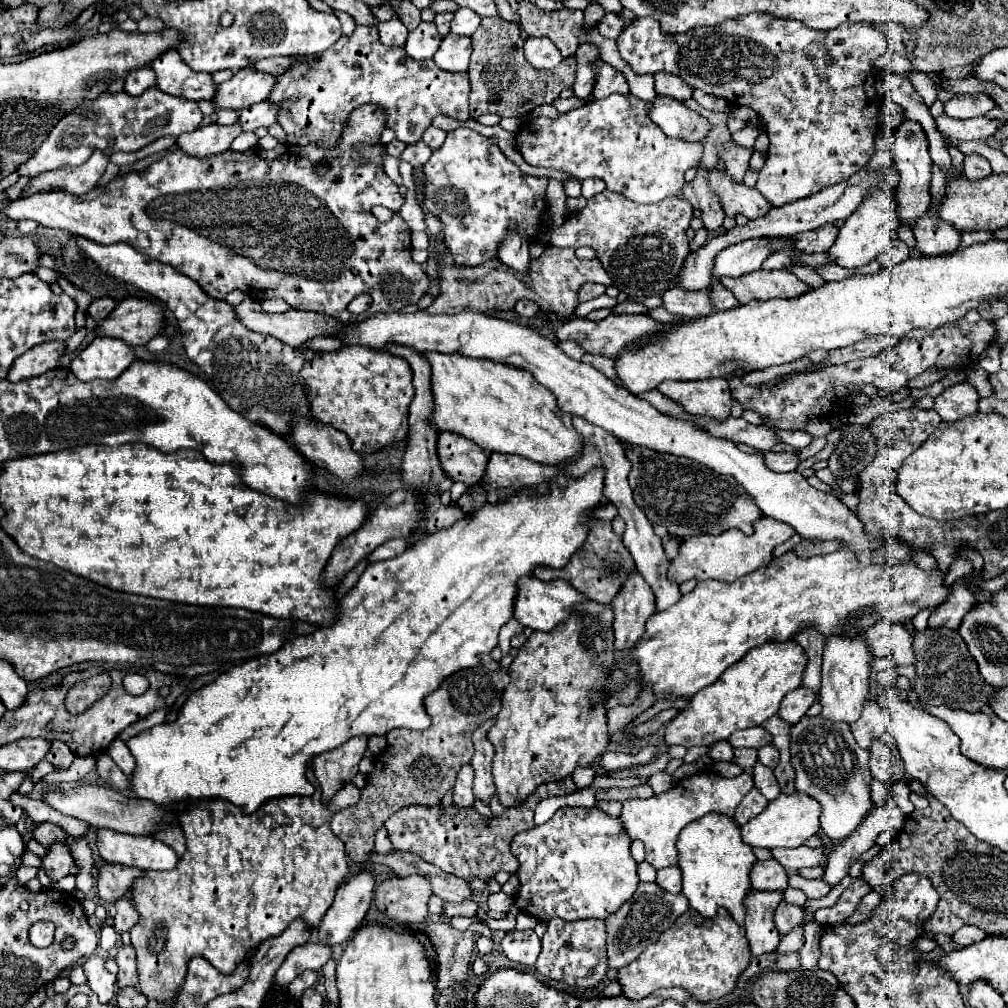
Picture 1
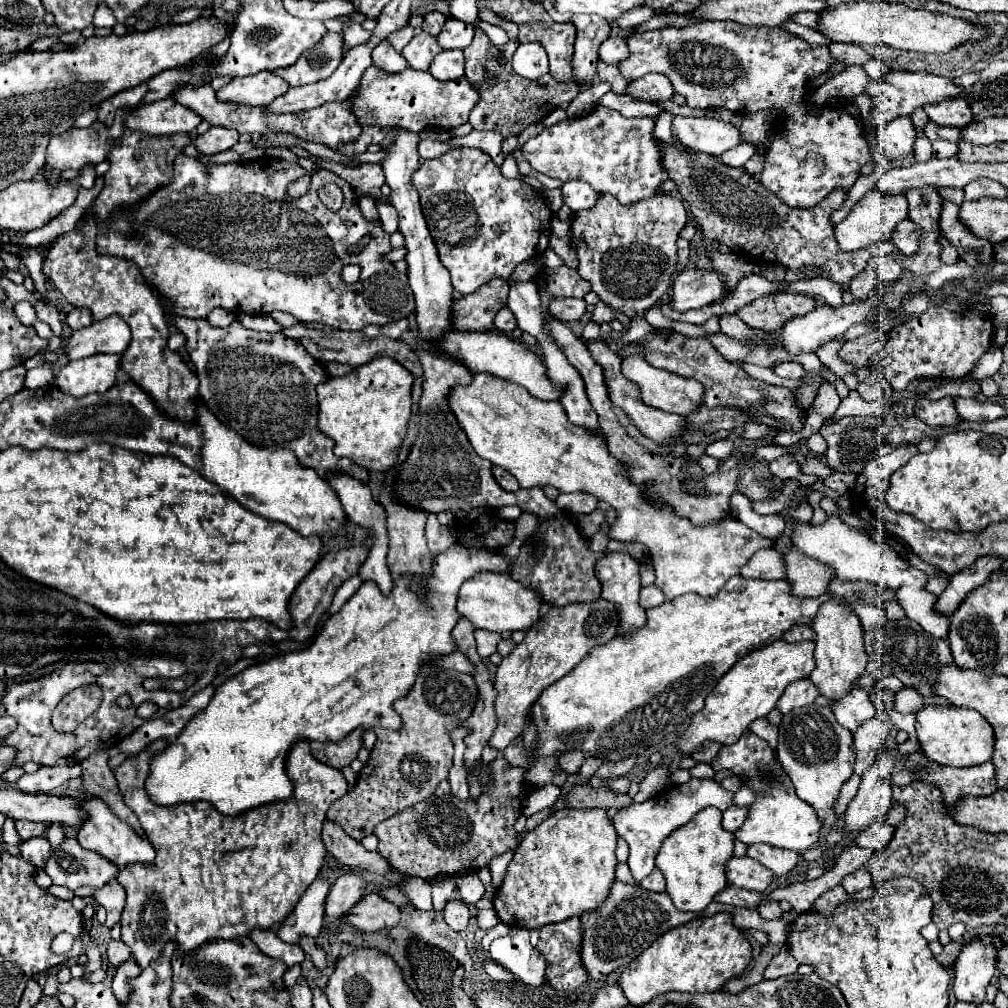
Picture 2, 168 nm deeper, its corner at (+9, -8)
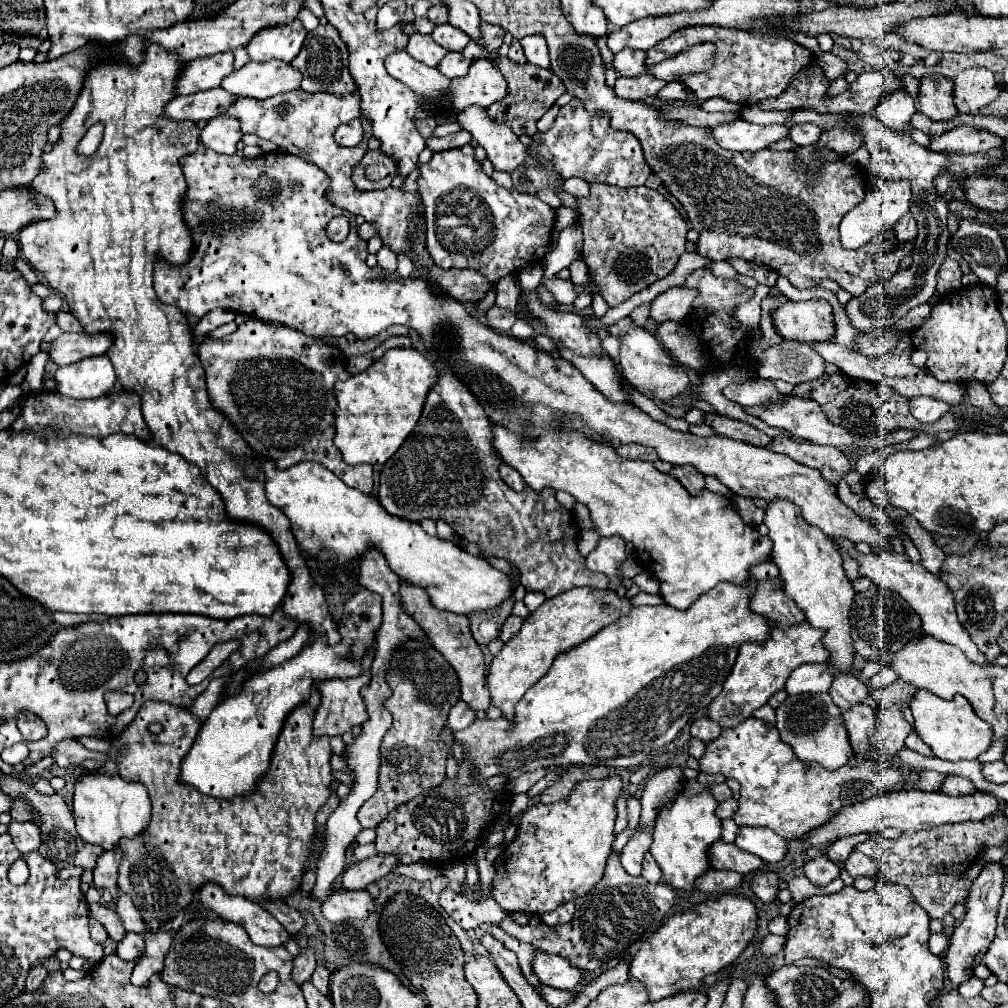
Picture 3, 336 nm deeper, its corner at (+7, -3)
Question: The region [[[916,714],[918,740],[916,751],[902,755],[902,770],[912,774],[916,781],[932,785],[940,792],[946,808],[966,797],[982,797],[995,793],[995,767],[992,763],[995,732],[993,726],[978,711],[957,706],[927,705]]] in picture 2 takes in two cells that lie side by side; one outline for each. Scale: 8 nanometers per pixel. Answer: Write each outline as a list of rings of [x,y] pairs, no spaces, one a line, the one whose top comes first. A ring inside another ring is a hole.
[[[927,705],[916,714],[918,747],[933,761],[949,767],[967,768],[992,761],[995,732],[993,726],[978,711],[957,706]]]
[[[917,747],[914,752],[902,755],[902,759],[905,759],[903,764],[900,761],[902,770],[912,774],[916,781],[922,781],[922,783],[932,785],[932,788],[937,789],[946,808],[953,809],[958,801],[964,800],[966,797],[982,797],[993,794],[998,789],[997,782],[995,782],[995,767],[992,761],[987,761],[987,763],[975,767],[949,767],[933,761],[920,747]]]

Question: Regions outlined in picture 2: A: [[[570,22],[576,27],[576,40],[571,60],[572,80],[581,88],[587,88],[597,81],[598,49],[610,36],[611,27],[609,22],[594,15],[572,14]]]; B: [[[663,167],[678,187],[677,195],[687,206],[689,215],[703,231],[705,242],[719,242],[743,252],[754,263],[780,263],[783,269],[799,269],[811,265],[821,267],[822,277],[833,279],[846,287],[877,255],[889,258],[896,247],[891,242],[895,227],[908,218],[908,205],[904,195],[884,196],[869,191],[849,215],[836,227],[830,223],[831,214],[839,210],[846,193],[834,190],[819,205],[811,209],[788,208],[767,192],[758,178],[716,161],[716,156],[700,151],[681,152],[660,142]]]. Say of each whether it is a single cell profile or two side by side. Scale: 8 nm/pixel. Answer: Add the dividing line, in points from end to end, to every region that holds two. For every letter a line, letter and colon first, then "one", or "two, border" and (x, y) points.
A: one
B: two, border (834, 227), (834, 236), (842, 250), (867, 249), (874, 243), (887, 240), (890, 242)

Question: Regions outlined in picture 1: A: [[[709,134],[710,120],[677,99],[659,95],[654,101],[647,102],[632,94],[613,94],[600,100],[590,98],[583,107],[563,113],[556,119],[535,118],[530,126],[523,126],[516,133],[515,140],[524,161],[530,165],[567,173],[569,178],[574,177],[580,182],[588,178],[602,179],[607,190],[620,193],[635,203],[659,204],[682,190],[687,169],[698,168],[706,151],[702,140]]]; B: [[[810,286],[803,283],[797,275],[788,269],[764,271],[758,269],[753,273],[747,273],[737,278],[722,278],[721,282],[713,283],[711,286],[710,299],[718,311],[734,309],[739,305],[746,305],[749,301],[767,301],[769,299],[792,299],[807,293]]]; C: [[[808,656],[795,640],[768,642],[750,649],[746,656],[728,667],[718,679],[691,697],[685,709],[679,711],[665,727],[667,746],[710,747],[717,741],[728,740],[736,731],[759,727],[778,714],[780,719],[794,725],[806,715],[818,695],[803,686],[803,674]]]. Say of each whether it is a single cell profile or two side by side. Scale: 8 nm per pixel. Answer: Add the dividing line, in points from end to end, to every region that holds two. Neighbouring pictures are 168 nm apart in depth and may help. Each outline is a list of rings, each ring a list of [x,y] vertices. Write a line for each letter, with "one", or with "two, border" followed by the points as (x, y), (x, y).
A: two, border (651, 102), (651, 109), (648, 115), (669, 136), (701, 142)
B: two, border (721, 281), (731, 293), (739, 304)
C: two, border (802, 686), (794, 688), (783, 698), (777, 713)

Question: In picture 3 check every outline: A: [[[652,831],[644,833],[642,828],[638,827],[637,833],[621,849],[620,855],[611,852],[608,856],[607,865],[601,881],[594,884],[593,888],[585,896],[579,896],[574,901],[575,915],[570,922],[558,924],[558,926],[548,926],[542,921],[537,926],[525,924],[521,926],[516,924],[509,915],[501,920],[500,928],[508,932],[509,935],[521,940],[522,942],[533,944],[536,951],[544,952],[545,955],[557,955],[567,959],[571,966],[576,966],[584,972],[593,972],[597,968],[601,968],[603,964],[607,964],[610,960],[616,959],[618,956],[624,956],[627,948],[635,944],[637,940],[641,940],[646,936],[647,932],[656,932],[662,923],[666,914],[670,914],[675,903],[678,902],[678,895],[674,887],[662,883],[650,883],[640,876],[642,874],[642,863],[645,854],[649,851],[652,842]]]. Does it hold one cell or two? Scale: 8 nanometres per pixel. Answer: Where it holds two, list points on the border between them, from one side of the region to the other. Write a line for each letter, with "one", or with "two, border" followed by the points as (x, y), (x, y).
A: two, border (620, 855), (619, 861), (622, 867), (630, 874), (639, 875)

